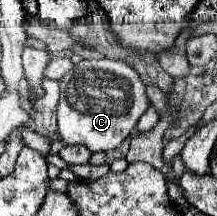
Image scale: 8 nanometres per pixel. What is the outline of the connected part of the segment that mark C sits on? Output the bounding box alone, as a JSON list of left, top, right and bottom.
[58,59,148,153]

